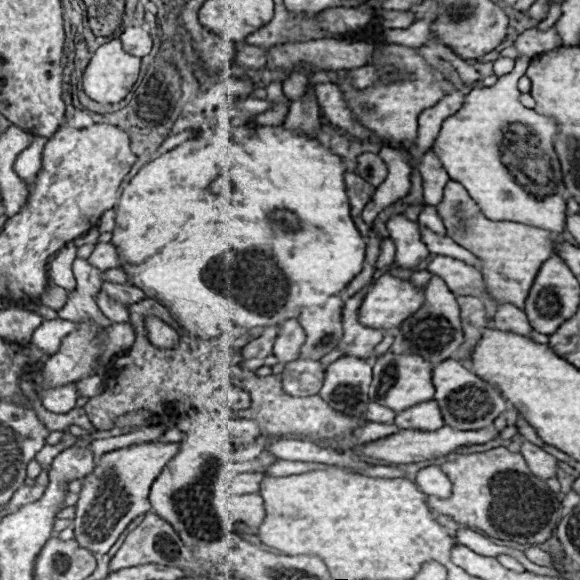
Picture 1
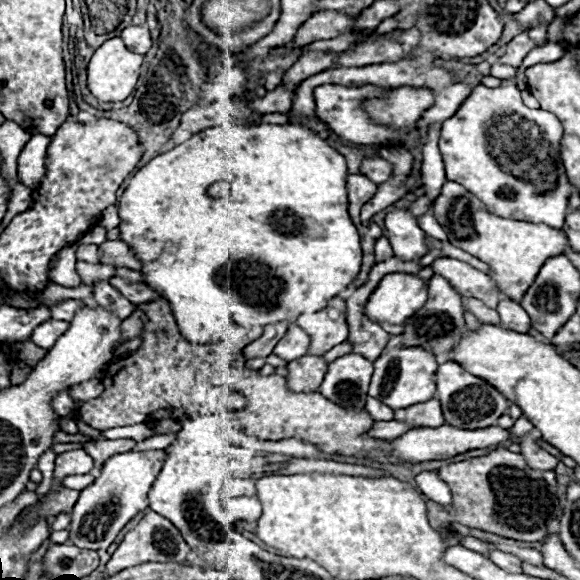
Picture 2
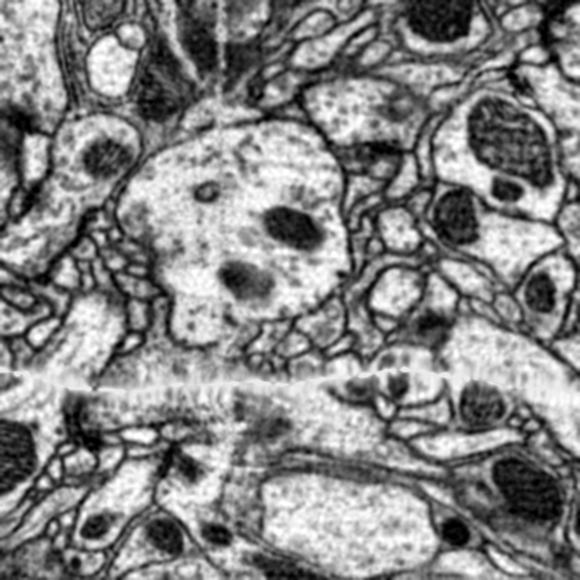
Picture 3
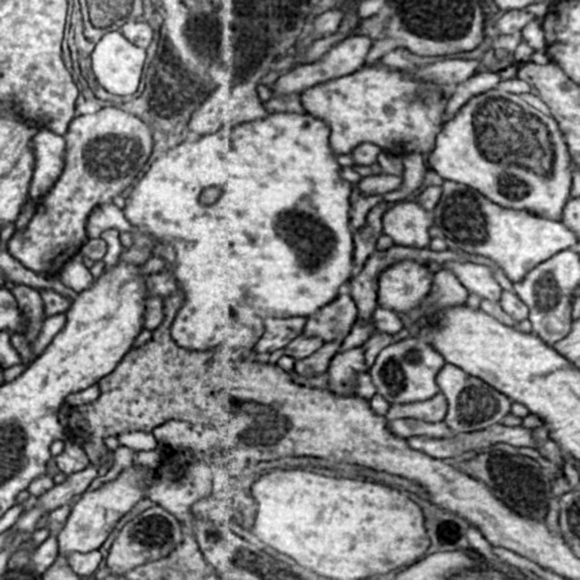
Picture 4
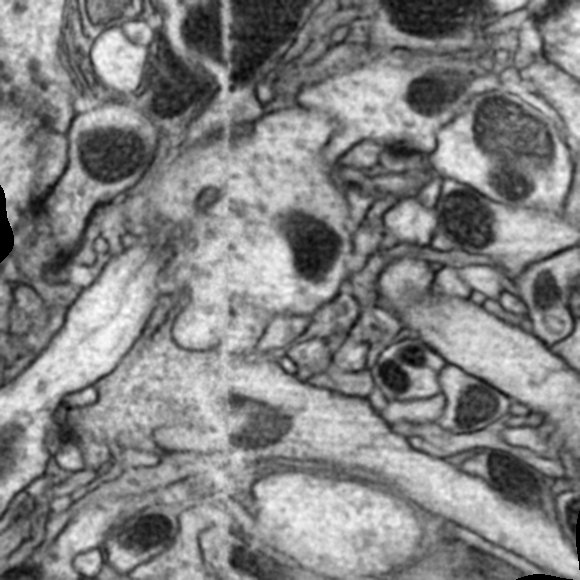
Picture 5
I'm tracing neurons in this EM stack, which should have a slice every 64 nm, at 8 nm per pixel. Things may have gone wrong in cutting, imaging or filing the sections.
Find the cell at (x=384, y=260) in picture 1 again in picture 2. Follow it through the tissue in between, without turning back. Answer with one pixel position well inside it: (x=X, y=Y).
(x=384, y=250)

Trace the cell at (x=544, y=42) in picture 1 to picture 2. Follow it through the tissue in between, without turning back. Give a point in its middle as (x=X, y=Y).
(x=522, y=45)

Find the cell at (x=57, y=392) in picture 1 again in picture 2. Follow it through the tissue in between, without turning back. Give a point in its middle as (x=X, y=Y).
(x=63, y=405)

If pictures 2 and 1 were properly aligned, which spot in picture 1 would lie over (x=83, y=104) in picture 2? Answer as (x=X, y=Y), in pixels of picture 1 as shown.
(x=83, y=104)

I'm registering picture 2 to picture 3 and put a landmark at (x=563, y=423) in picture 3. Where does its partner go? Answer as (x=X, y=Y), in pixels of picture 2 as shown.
(x=557, y=423)

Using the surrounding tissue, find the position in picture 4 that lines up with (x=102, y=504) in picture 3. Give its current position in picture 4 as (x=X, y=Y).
(x=96, y=503)

